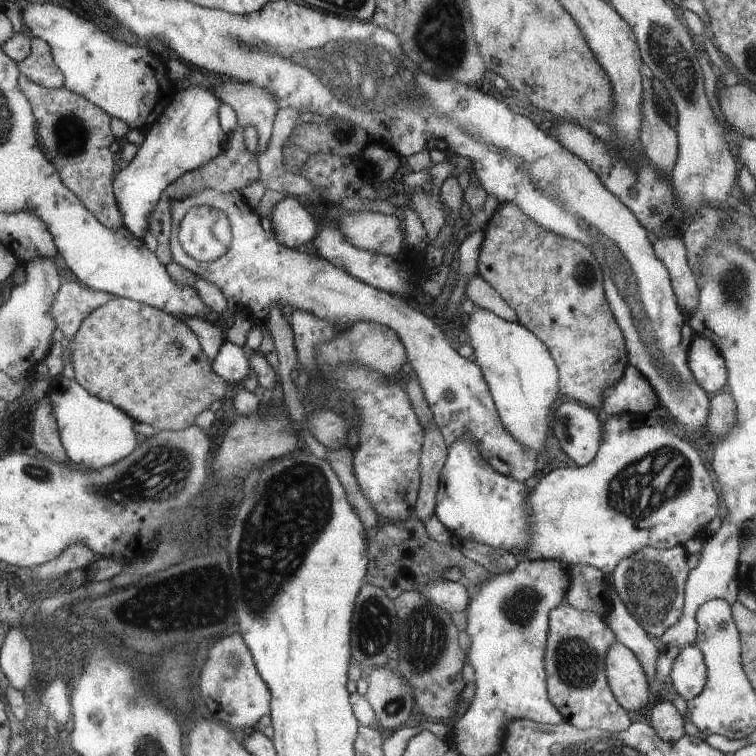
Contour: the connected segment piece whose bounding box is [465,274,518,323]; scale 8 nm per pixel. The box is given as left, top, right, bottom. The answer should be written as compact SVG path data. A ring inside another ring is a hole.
M474 275L465 285L465 294L478 309L486 309L510 323L518 323L516 312L480 275Z

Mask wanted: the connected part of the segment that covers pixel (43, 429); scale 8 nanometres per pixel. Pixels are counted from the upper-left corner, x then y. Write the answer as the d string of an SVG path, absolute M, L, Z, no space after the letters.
M44 400L43 404L36 406L34 418L32 418L32 440L39 452L48 454L48 458L61 465L73 464L68 460L59 438L58 422L53 416L52 407Z

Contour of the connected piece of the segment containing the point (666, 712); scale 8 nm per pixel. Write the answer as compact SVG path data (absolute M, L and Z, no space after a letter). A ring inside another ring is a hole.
M659 701L650 712L650 727L665 742L677 742L685 736L684 719L672 702Z

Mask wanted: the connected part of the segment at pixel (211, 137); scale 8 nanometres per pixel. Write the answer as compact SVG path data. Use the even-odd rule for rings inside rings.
M198 85L176 91L173 101L164 109L160 118L157 118L148 128L144 141L138 146L136 156L123 166L113 179L113 193L123 223L138 240L143 242L143 238L150 233L149 219L168 186L174 184L181 176L211 163L223 153L228 135L222 130L219 123L218 109L220 105L210 88Z

